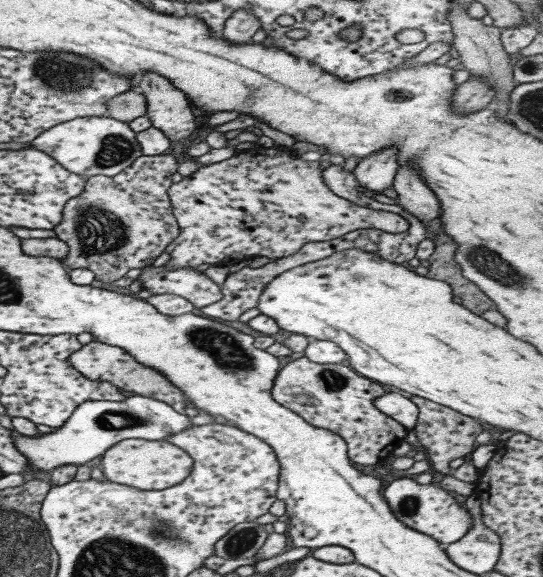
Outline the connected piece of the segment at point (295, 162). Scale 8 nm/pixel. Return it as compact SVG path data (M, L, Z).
M254 145L252 148L248 148L245 151L240 151L230 159L219 161L218 163L212 163L210 165L203 165L197 169L197 171L186 177L178 183L173 183L170 186L168 195L170 197L170 205L172 205L172 213L176 217L179 227L179 234L166 246L166 253L170 255L170 260L163 265L164 269L184 269L184 267L198 267L202 263L208 263L208 265L219 265L222 261L224 265L230 263L230 261L246 260L250 257L270 257L270 259L276 260L282 257L288 257L294 255L304 244L308 242L329 242L350 231L356 231L356 229L381 229L388 233L398 233L408 229L408 221L400 214L396 214L391 211L374 210L366 208L364 206L356 205L350 200L340 197L328 188L324 178L322 178L322 167L318 161L304 161L299 160L299 156L293 153L292 150L281 147L264 147L260 145Z

